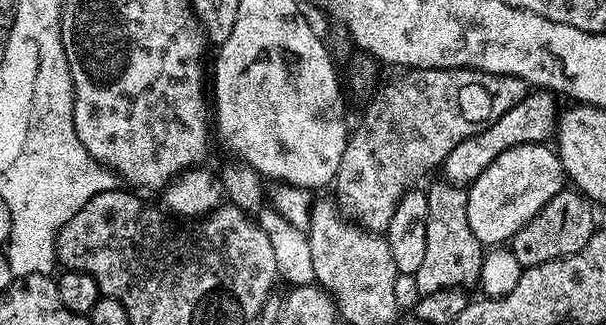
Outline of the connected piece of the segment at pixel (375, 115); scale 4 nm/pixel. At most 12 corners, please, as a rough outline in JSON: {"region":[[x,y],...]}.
{"region":[[474,66],[403,73],[337,165],[339,214],[386,232],[399,155],[438,168],[521,102]]}

